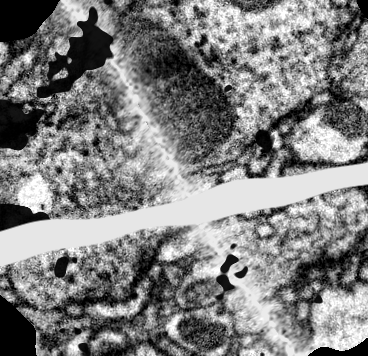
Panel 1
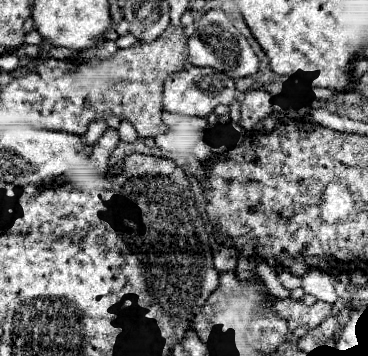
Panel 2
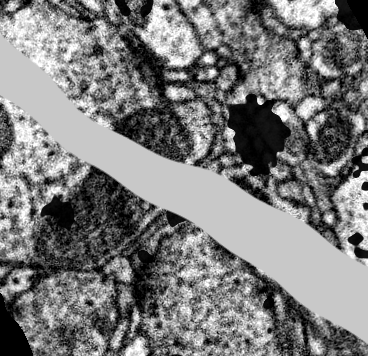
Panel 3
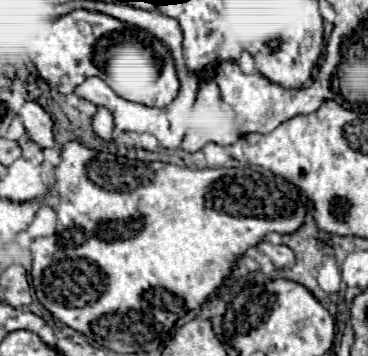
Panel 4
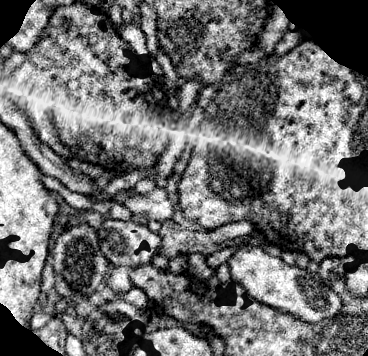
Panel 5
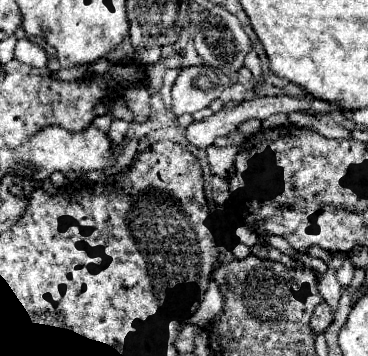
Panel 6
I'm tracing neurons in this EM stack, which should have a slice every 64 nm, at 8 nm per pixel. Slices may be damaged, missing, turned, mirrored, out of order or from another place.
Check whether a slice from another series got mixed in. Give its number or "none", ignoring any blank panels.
4

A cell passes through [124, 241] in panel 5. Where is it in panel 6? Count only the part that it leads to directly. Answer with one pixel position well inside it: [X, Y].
[196, 88]

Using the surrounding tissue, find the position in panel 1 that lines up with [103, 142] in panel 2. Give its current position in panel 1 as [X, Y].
[261, 164]

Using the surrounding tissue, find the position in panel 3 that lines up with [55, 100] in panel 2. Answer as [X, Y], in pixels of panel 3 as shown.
[215, 7]

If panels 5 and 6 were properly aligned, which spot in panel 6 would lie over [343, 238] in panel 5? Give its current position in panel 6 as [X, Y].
[29, 227]

